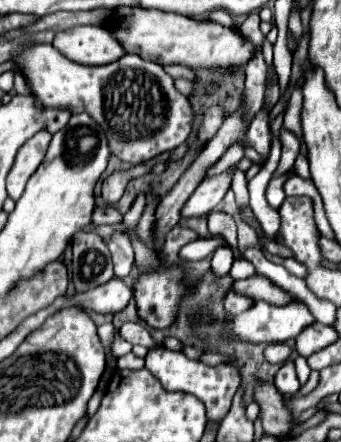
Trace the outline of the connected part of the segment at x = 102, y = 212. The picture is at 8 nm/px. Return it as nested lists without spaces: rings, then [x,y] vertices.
[[[96,206],[92,212],[94,224],[118,224],[122,222],[120,212],[114,206]]]

